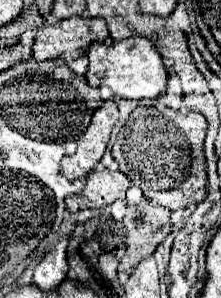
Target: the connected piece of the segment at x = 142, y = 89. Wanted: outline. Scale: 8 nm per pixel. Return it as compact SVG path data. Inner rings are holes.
M133 36L125 38L113 44L105 42L93 42L87 52L89 58L89 70L87 70L87 82L89 86L109 86L119 98L157 98L165 92L167 86L167 72L163 68L161 56L155 48L155 44L147 38Z

